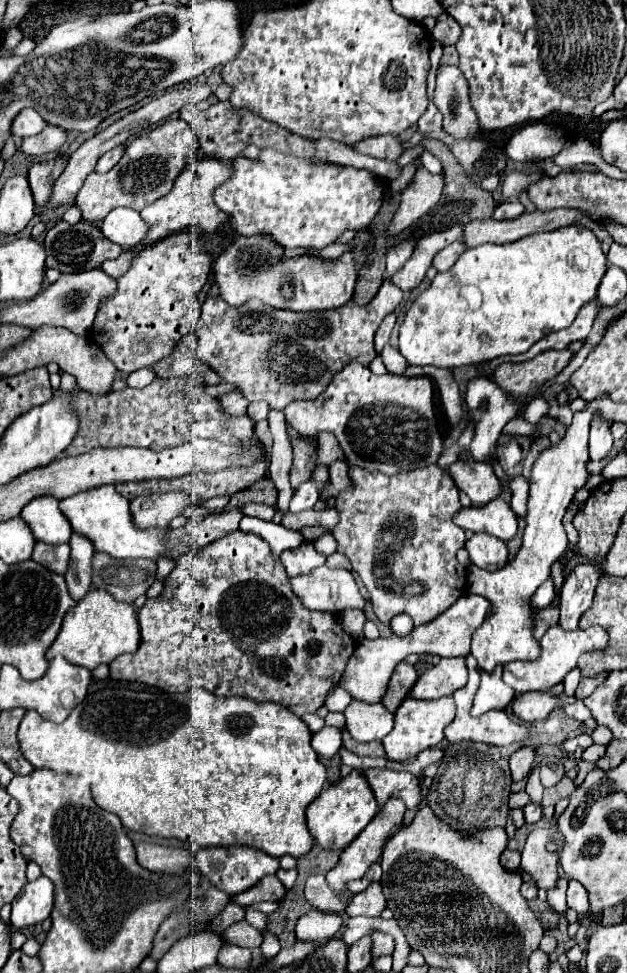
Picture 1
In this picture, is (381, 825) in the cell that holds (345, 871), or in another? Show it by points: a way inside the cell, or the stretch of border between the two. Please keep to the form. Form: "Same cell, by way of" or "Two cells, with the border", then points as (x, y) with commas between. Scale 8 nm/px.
Same cell, by way of (358, 843)

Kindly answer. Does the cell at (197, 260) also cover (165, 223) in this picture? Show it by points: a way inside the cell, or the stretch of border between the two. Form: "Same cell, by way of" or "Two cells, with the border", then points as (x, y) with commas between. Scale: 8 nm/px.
Two cells, with the border (139, 247), (156, 245), (158, 242), (162, 242), (166, 238), (169, 238), (169, 235), (178, 234), (181, 231), (195, 230), (199, 233)

